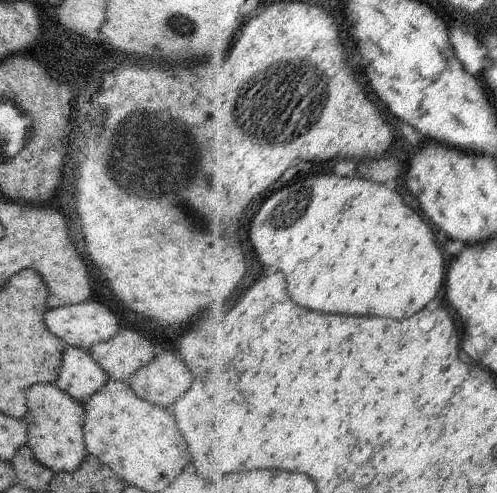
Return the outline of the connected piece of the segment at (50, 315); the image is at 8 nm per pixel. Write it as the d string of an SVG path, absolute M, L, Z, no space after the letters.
M92 298L80 304L48 309L44 315L44 324L54 336L64 340L68 347L81 348L87 352L95 344L110 340L121 328L112 310Z

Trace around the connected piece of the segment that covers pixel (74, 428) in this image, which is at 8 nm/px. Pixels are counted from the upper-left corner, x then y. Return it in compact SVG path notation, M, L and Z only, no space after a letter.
M56 383L33 384L25 392L28 414L23 418L28 425L27 445L32 450L35 459L55 473L71 473L86 459L83 426L85 410L66 392L62 392Z

